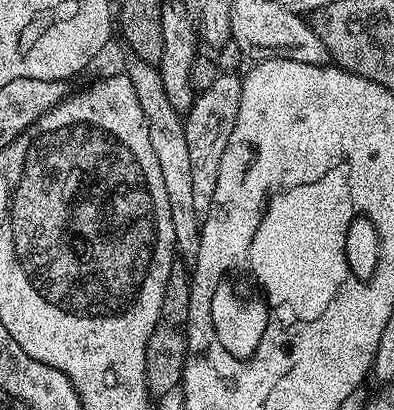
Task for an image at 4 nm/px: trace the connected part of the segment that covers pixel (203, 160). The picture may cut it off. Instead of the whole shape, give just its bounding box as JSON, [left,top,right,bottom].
[183,71,241,218]

